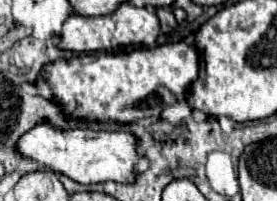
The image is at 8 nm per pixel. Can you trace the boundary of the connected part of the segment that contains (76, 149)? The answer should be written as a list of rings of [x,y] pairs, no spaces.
[[[38,123],[28,129],[16,143],[16,151],[32,161],[38,161],[56,175],[66,175],[78,183],[118,181],[130,183],[136,177],[134,163],[138,159],[136,141],[122,131],[94,131],[94,129],[58,129],[50,123]]]

